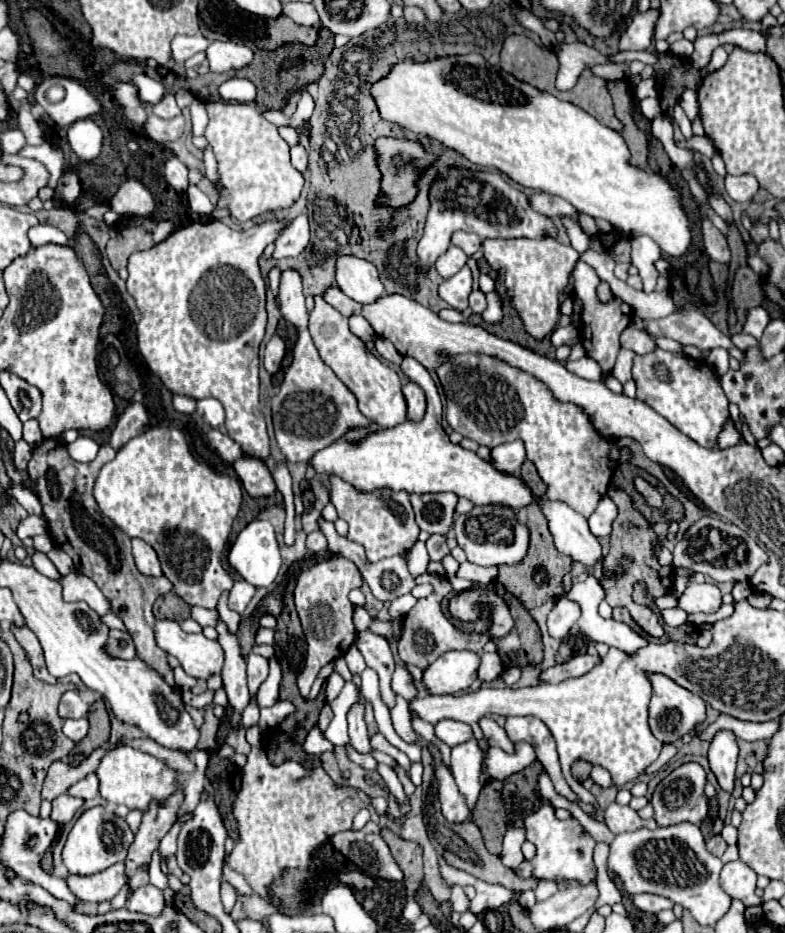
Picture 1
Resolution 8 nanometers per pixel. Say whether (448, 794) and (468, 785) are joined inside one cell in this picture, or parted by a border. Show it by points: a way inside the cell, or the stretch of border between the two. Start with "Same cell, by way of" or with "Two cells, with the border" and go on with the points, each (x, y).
Two cells, with the border (452, 771), (452, 775), (455, 777), (455, 782), (457, 783), (459, 792), (463, 795), (465, 804), (467, 805), (469, 811), (469, 815), (466, 822)

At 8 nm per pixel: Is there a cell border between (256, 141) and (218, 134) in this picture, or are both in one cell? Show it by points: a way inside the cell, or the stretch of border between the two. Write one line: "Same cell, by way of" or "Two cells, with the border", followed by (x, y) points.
Same cell, by way of (237, 137)

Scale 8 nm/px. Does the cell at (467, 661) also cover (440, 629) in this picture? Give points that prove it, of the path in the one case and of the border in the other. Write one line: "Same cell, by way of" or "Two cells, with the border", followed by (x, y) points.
Two cells, with the border (424, 671), (435, 660), (437, 660), (437, 658), (440, 658), (443, 654), (446, 654), (450, 651), (468, 650), (478, 653), (481, 652)

